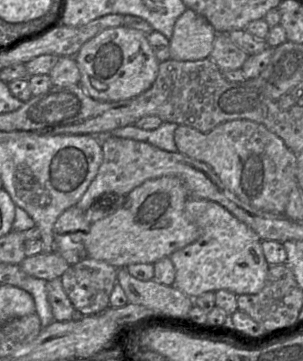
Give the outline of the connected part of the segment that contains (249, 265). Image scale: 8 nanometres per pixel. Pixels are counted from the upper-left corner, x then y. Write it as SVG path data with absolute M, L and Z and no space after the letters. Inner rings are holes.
M188 198L185 209L188 218L199 229L199 238L169 256L175 268L173 286L192 299L218 290L227 290L237 296L259 293L266 284L270 267L260 237L216 202Z

